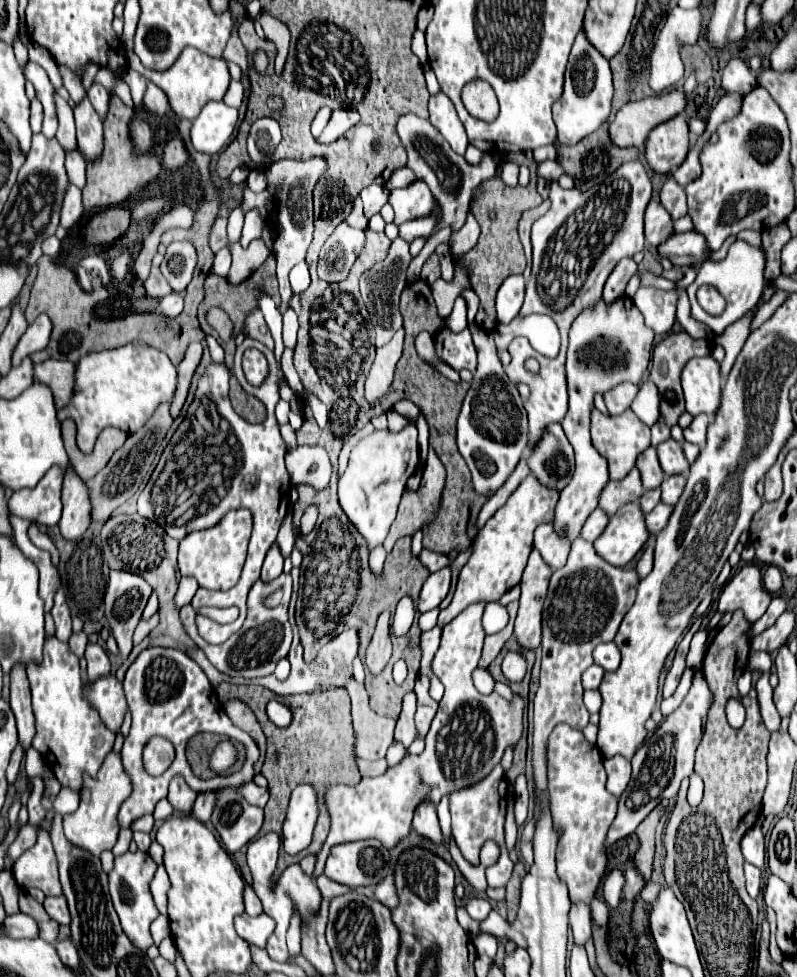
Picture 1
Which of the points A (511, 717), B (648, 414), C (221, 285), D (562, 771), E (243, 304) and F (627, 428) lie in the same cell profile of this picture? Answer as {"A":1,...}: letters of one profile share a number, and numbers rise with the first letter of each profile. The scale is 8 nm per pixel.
{"A":1,"B":2,"C":3,"D":4,"E":3,"F":5}

